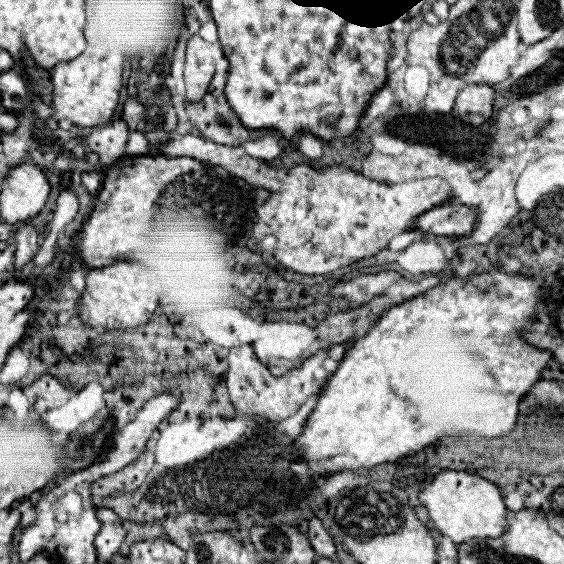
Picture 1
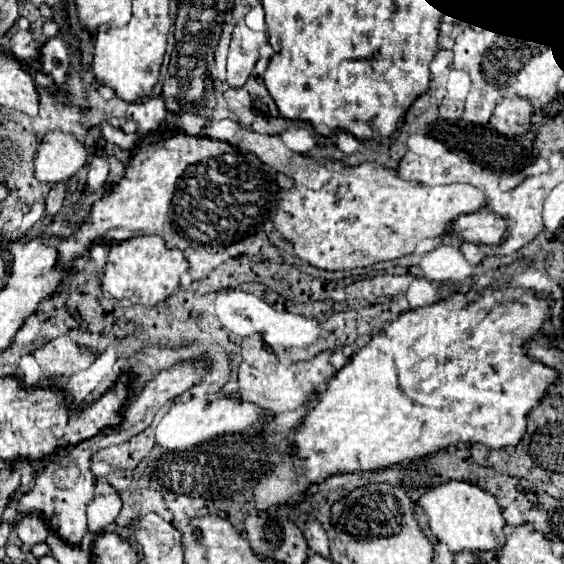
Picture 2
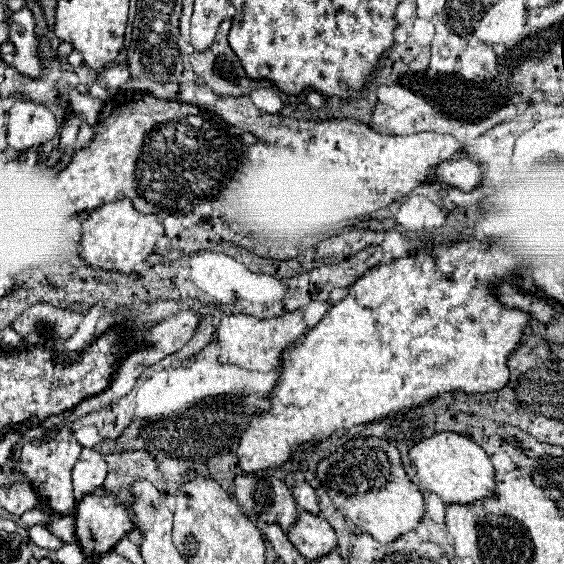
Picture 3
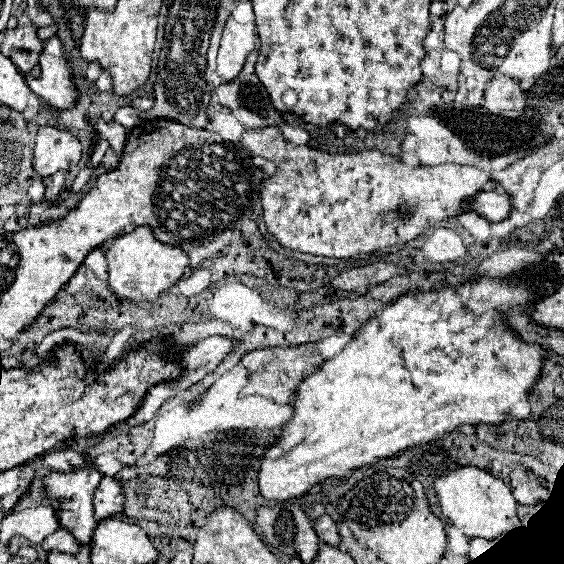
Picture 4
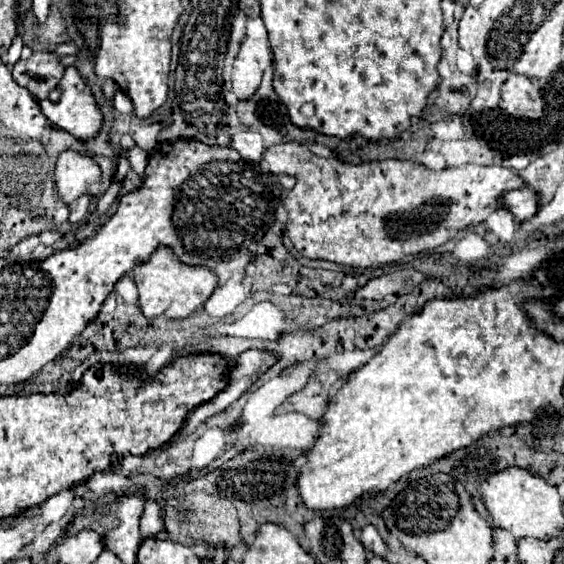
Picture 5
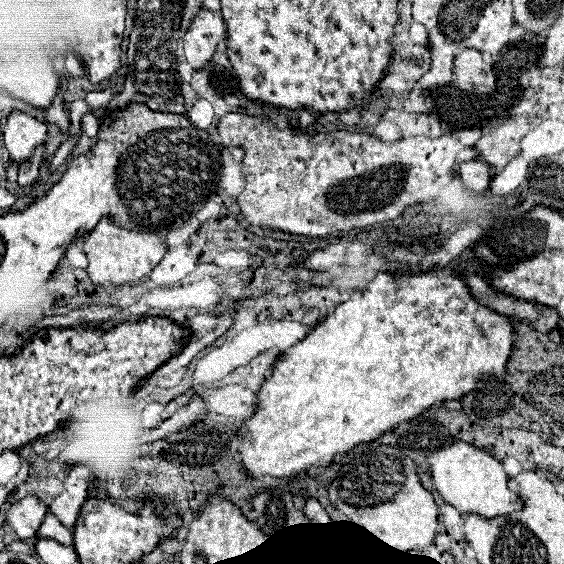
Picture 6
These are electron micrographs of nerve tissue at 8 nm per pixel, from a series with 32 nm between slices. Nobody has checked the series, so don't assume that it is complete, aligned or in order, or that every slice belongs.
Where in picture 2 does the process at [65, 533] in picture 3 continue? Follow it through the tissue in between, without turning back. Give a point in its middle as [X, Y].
[76, 562]

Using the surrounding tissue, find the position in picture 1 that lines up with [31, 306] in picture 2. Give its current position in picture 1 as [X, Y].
[15, 343]

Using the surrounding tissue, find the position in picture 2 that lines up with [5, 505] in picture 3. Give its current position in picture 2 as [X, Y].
[17, 534]

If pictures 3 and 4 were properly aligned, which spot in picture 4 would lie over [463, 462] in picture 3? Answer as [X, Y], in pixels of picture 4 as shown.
[484, 494]

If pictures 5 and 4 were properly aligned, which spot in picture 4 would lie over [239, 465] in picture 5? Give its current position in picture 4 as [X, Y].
[199, 448]

